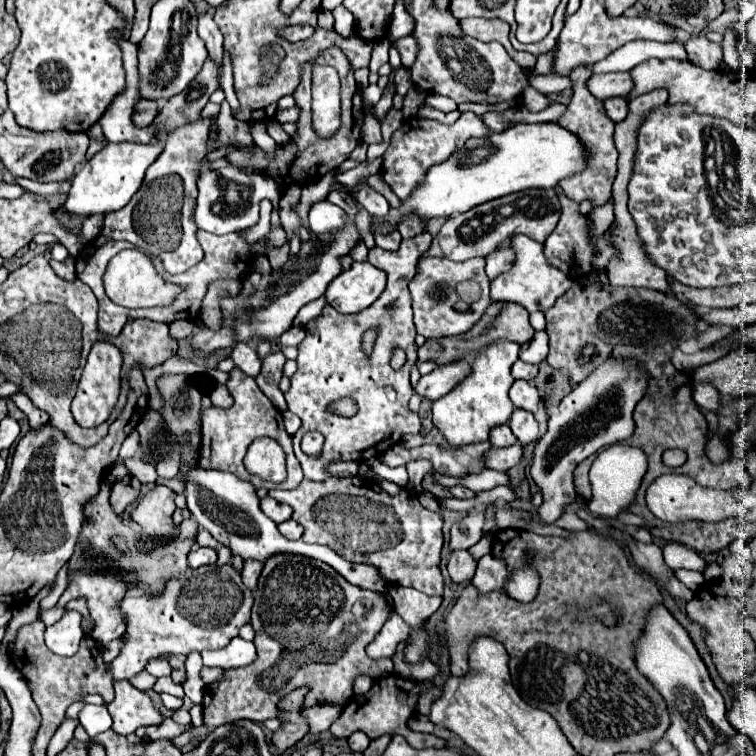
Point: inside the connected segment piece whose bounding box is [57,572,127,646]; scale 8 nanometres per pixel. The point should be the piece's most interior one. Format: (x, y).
(103, 591)

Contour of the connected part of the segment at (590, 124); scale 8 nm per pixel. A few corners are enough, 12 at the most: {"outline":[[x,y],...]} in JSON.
{"outline":[[591,66],[569,72],[573,98],[559,124],[577,134],[589,168],[559,186],[595,206],[611,196],[617,174],[615,122],[587,80]]}

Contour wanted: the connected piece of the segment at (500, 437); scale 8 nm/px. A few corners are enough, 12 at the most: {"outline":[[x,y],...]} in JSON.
{"outline":[[507,424],[491,430],[489,442],[495,448],[513,446],[517,438]]}

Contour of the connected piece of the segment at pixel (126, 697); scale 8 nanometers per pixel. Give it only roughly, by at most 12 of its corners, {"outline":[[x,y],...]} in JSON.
{"outline":[[129,680],[107,704],[117,734],[159,724],[165,716]]}

